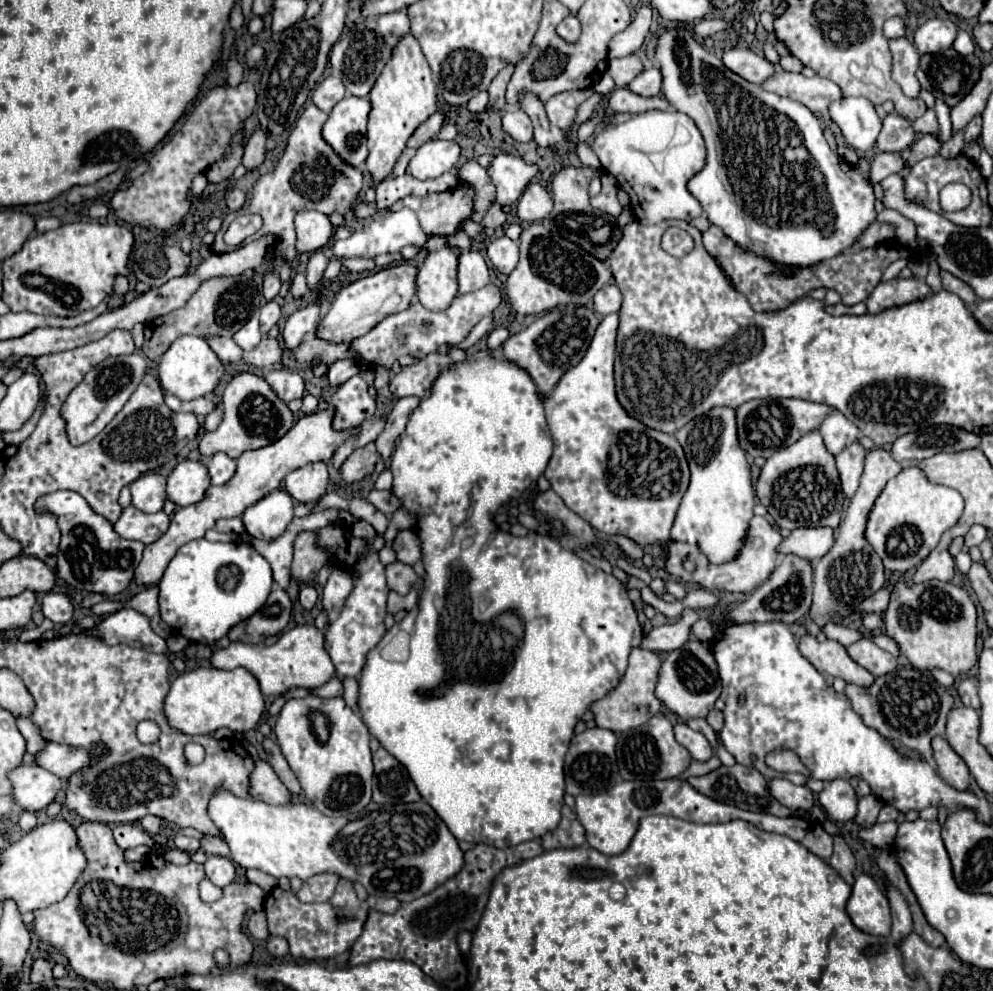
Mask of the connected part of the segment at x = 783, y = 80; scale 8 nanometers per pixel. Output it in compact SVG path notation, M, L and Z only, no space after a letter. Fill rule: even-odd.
M778 69L778 73L772 79L764 81L762 87L766 91L774 91L778 95L784 95L784 97L804 103L812 113L820 113L822 121L834 131L839 144L837 153L852 165L858 163L859 157L856 151L843 145L844 139L840 129L828 117L828 105L842 97L840 87L836 83L822 79L822 77L804 77L802 73L790 73L790 71Z

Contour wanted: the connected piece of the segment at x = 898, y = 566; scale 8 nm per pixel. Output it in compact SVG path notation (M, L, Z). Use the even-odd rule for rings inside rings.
M908 465L894 479L888 481L880 497L874 501L868 513L864 537L872 545L876 555L882 559L882 565L888 571L906 573L916 569L930 555L930 551L938 545L942 533L952 525L956 525L962 511L964 499L956 489L934 485L924 477L924 473L916 465ZM904 529L912 531L906 549L902 547L902 543L906 541Z

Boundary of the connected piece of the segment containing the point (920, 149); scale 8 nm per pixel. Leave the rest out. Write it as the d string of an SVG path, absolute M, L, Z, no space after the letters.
M920 137L920 139L916 139L912 143L912 147L910 147L908 165L916 165L924 157L938 155L940 153L940 147L942 147L942 141L940 139L934 139L934 137Z

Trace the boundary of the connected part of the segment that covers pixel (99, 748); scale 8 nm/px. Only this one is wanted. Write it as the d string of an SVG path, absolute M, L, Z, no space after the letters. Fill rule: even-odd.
M48 743L48 747L36 755L36 761L40 767L58 775L60 779L68 779L72 777L72 773L88 769L88 765L94 765L96 759L104 755L108 755L108 747L104 743L96 743L90 749L76 749L70 745Z

